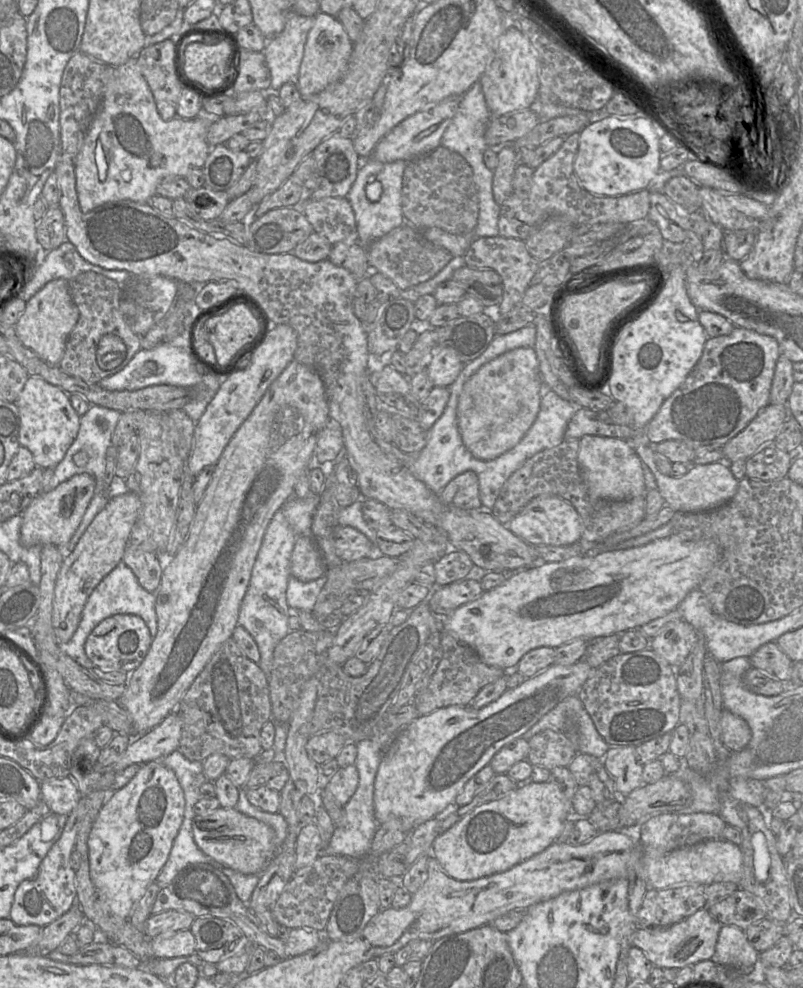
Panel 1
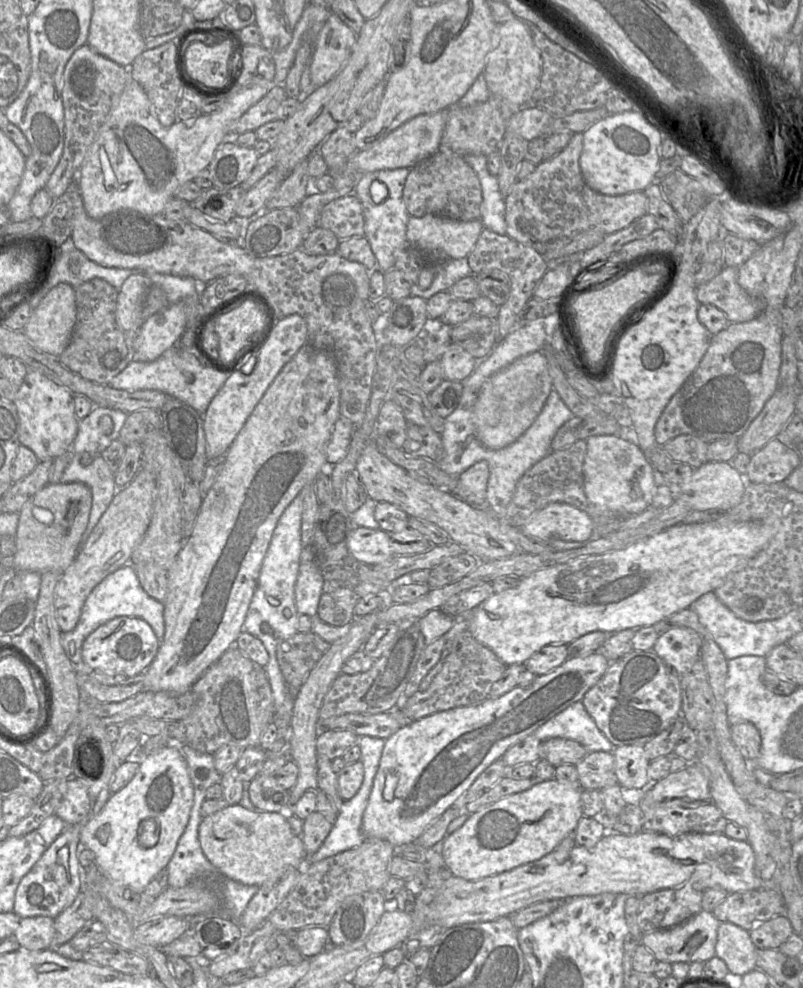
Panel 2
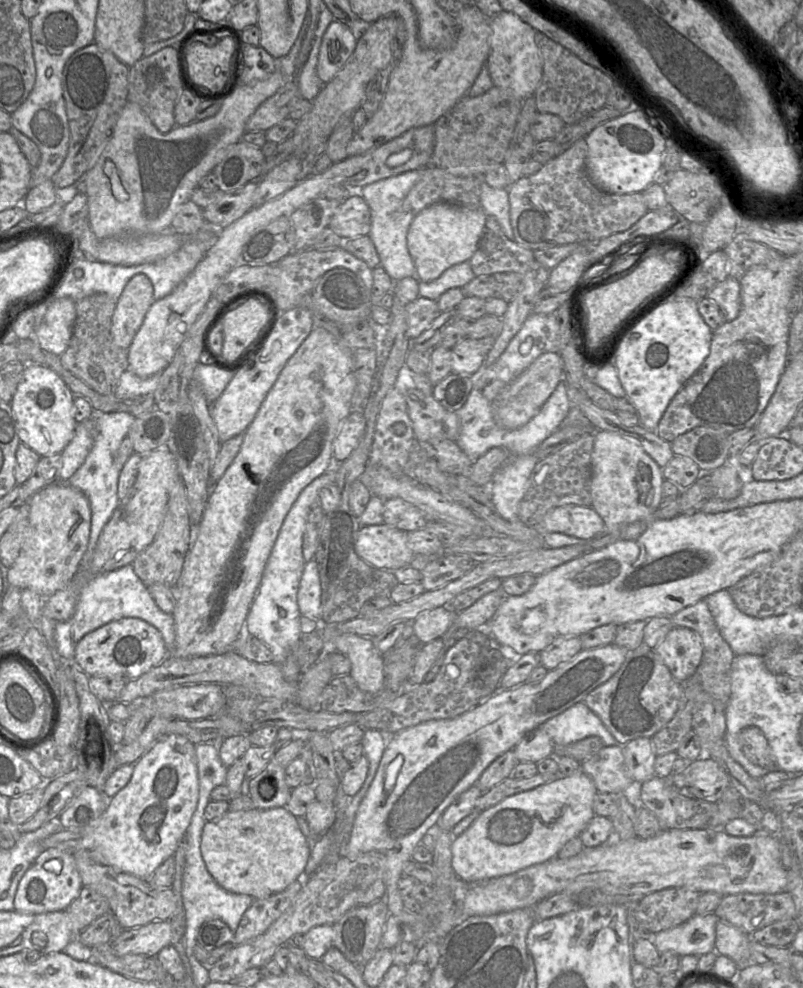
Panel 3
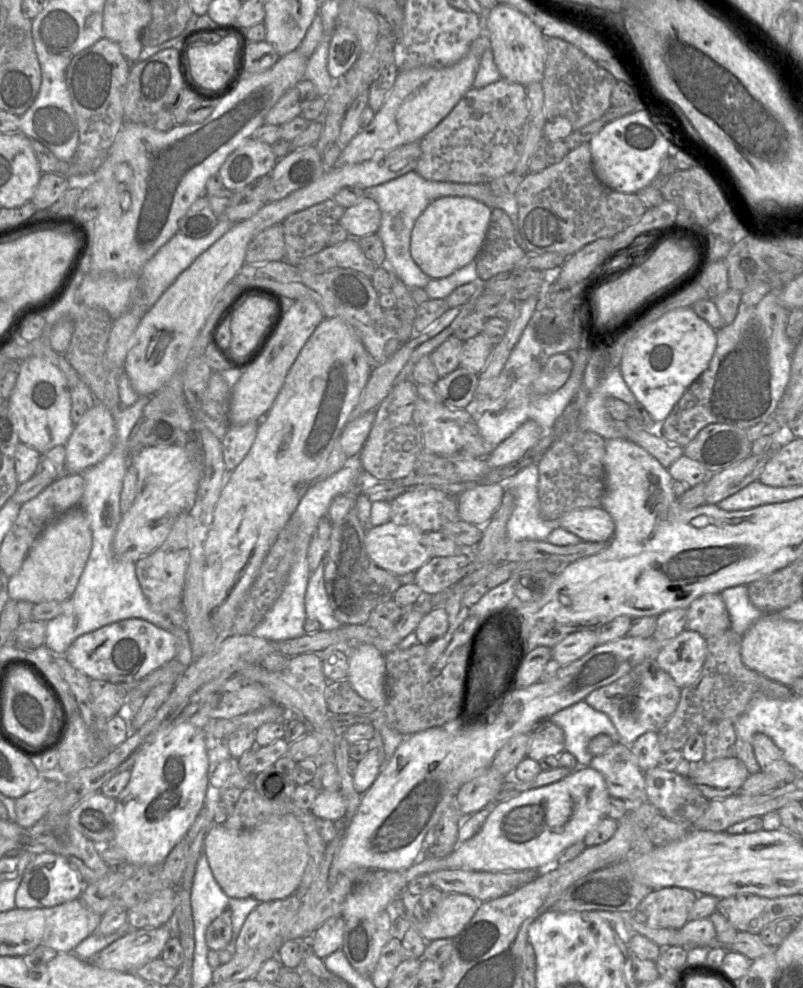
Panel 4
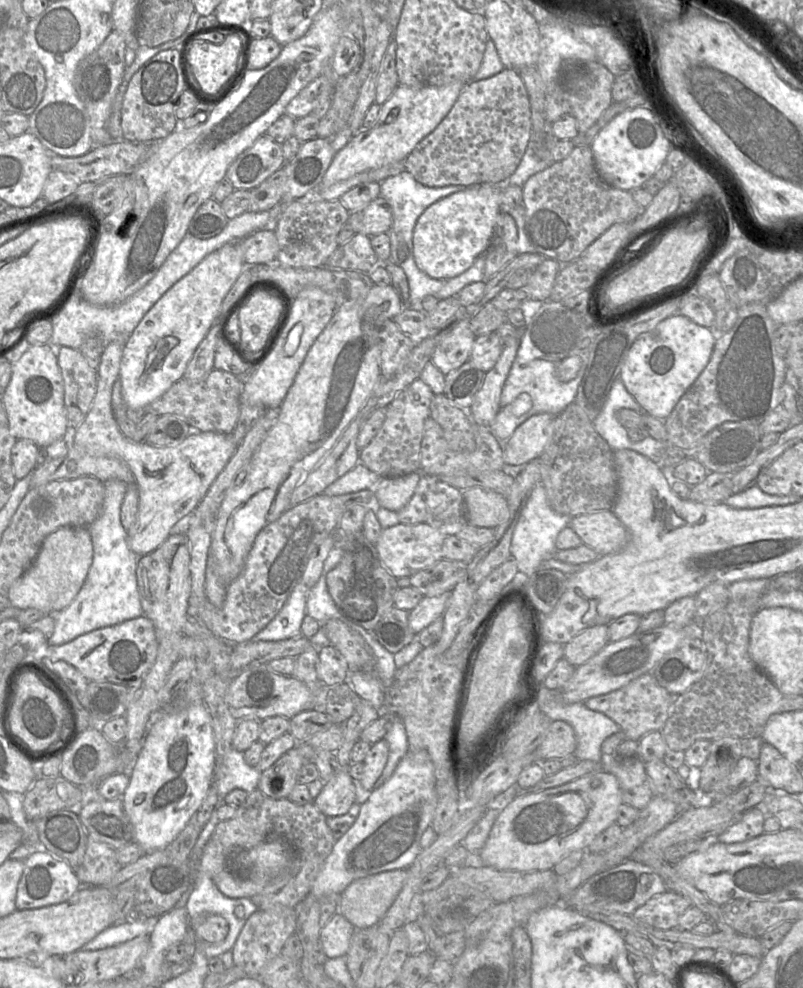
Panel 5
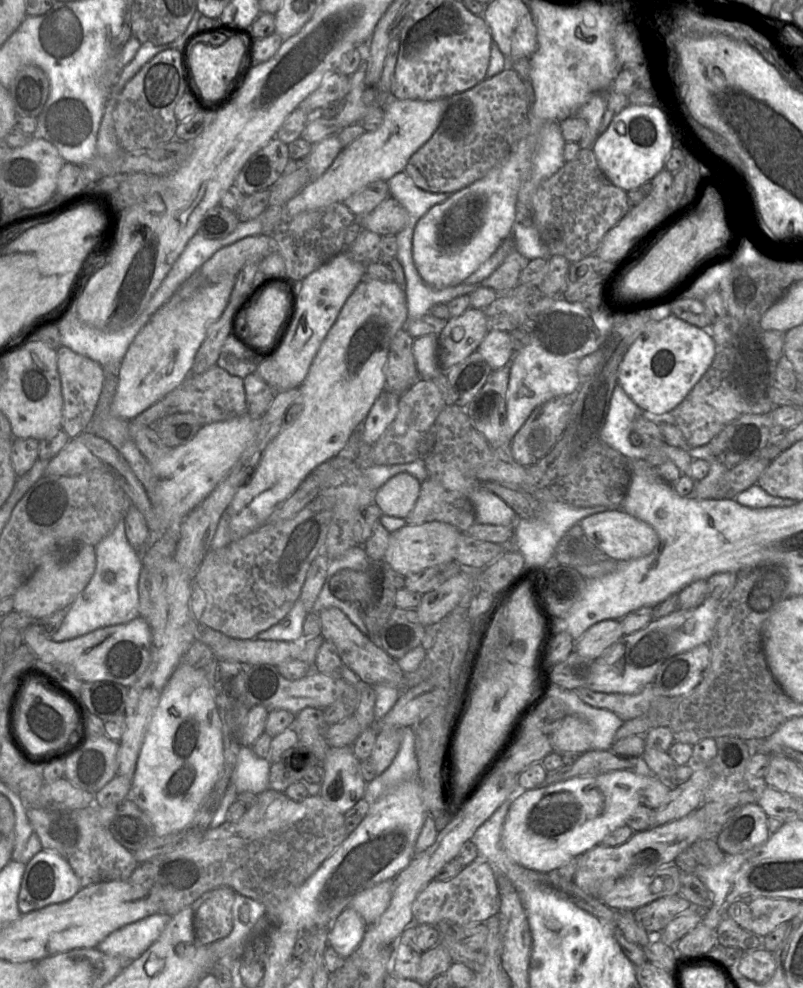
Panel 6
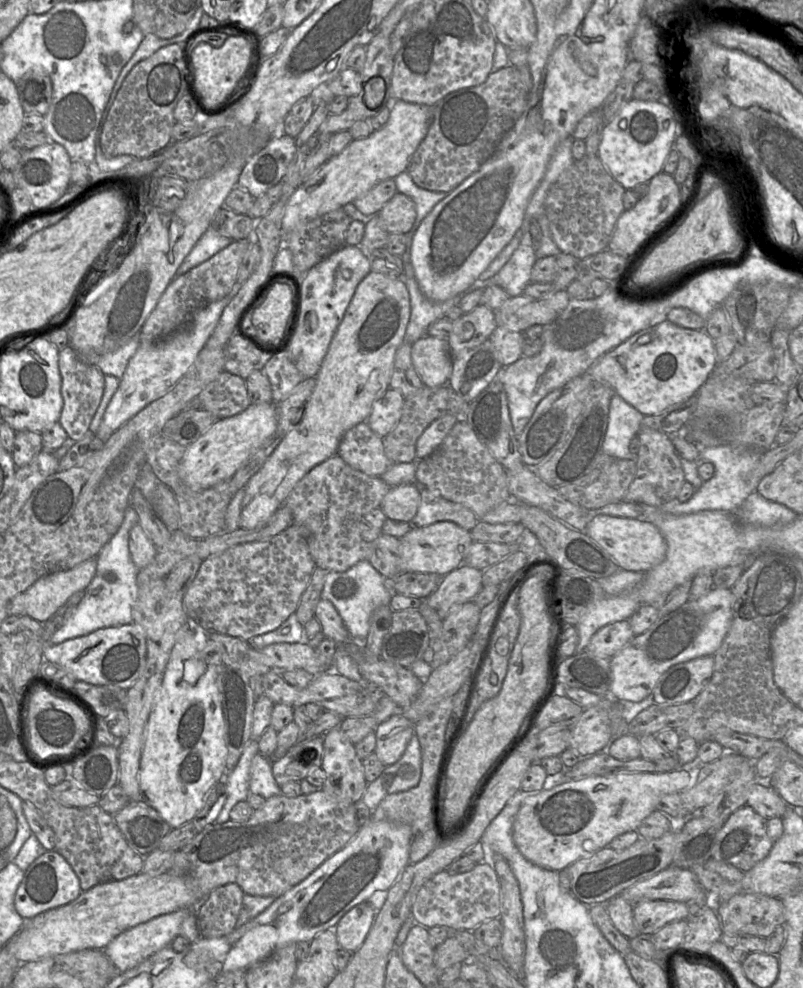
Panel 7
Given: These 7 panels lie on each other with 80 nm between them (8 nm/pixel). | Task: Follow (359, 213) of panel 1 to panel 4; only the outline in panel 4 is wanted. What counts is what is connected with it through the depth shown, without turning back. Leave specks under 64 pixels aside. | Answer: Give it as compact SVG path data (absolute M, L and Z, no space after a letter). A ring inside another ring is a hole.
M410 171L386 183L365 189L365 196L377 202L381 211L381 223L375 233L382 240L386 266L391 273L401 279L411 288L425 288L430 278L414 262L410 253L411 232L417 218L435 199L440 197L468 197L486 204L491 209L495 207L495 194L489 184L460 184L452 182L429 181L415 171Z

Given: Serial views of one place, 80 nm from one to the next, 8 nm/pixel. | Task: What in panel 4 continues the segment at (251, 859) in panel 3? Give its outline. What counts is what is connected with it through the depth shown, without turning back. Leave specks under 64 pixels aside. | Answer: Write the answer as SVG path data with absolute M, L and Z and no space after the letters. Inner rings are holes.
M292 814L271 816L260 825L243 831L213 824L204 838L204 853L215 881L228 897L253 898L259 903L294 894L309 857L305 832Z

